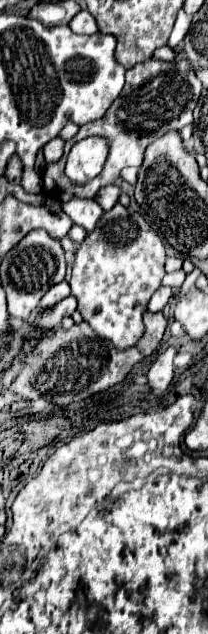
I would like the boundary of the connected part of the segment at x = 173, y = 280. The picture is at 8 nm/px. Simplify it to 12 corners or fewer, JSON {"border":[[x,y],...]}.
{"border":[[184,271],[164,275],[162,285],[178,289],[186,279]]}

